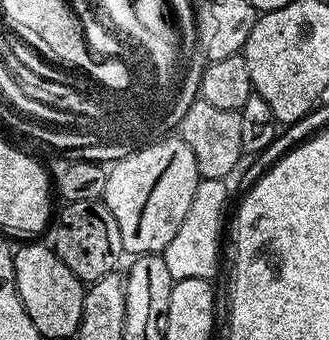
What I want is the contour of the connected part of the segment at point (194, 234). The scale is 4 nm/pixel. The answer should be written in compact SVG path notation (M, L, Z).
M207 178L198 179L195 198L191 198L191 210L187 210L187 218L183 218L183 226L179 226L179 231L175 233L175 238L167 242L163 253L167 262L167 270L171 270L173 280L182 280L183 278L203 278L207 281L214 279L213 275L217 272L217 267L221 264L221 231L226 231L227 216L225 220L225 211L229 208L229 188L225 180L216 180Z

